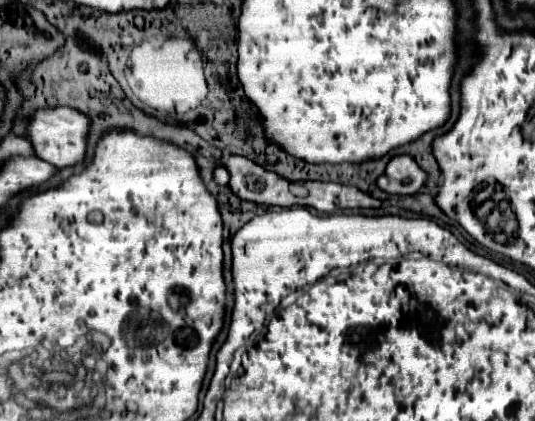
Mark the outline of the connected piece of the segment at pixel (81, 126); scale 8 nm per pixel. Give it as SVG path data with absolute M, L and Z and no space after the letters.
M56 107L56 109L38 109L28 119L26 139L32 145L34 157L40 157L42 161L54 165L54 167L68 167L76 165L84 159L86 151L86 133L88 133L90 119L86 115L80 115L78 111L72 111L70 107Z

